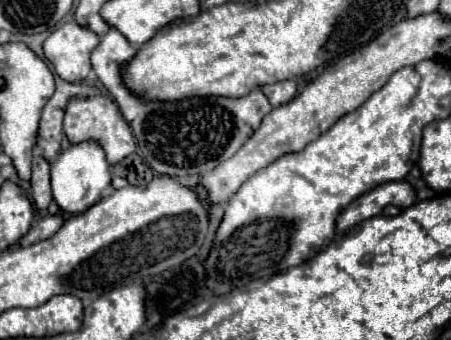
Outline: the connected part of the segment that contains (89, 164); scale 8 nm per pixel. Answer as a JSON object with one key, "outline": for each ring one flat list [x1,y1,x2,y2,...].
{"outline":[[81,142,67,148,55,164,51,164,51,188,53,198,59,204,59,208,67,214,79,214,99,202,101,190,105,190,111,184,109,164,105,160,103,148,95,142]]}

